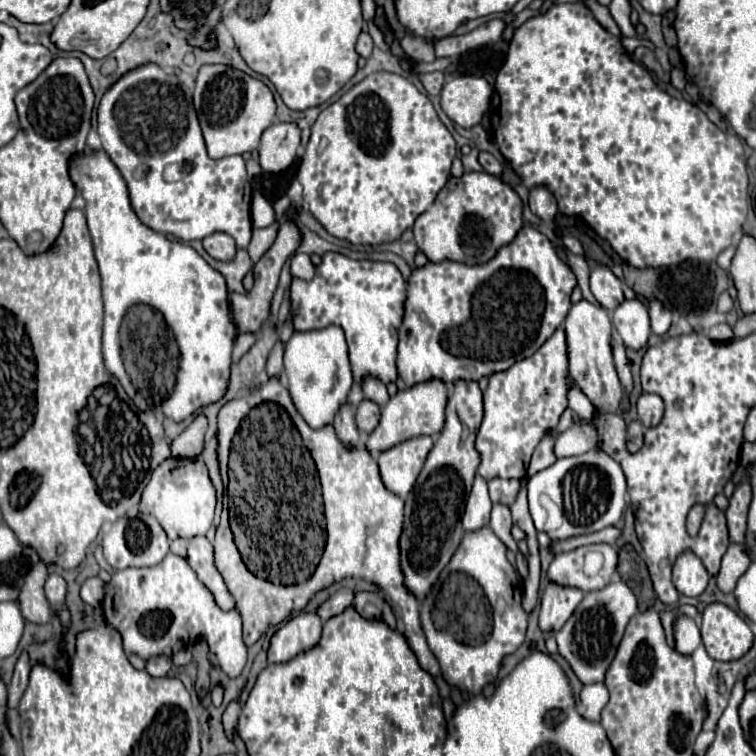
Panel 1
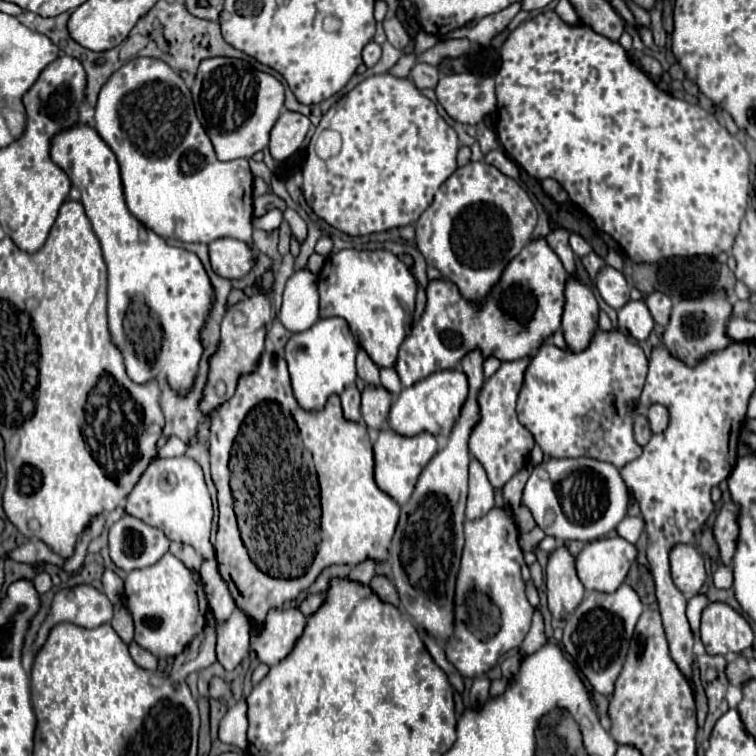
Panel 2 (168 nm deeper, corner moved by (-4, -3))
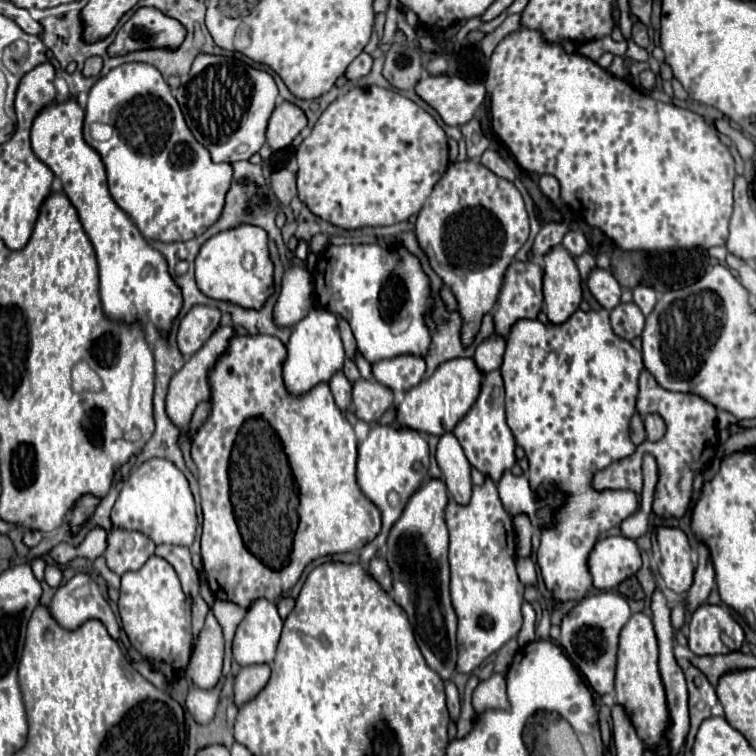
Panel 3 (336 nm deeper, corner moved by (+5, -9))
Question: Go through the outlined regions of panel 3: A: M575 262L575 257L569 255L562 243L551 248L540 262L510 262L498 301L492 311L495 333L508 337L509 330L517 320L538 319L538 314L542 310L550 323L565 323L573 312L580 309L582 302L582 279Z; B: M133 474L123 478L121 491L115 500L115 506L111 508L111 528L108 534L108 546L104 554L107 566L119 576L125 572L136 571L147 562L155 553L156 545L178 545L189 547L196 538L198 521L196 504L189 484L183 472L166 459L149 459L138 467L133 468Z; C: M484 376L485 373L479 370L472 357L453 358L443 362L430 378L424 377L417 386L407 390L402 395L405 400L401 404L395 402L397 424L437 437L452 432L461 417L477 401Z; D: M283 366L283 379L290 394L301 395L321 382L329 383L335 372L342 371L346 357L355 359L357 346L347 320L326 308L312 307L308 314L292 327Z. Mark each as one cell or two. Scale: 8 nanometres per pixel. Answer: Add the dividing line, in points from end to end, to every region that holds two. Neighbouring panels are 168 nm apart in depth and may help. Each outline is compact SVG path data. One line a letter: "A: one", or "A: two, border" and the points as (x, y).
A: two, border (540, 261), (541, 285), (543, 309)
B: two, border (112, 529), (120, 527), (140, 531), (156, 544)
C: one
D: two, border (337, 315), (337, 325), (346, 356)

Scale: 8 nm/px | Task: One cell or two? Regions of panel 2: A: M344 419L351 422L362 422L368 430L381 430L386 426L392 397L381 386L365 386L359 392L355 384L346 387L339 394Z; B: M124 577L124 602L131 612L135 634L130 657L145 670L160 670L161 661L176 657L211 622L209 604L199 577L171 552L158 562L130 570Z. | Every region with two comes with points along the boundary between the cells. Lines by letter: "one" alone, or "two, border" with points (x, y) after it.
A: two, border (361, 393), (360, 418), (362, 421)
B: two, border (132, 641), (147, 649), (160, 661)

